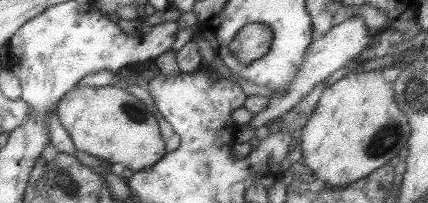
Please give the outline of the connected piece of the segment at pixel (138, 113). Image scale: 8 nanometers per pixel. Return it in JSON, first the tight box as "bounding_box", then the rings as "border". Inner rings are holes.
{"bounding_box":[56,85,164,171],"border":[[[74,85],[58,101],[56,116],[75,149],[111,164],[120,163],[126,169],[137,171],[146,169],[164,155],[164,141],[156,117],[120,85]]]}

